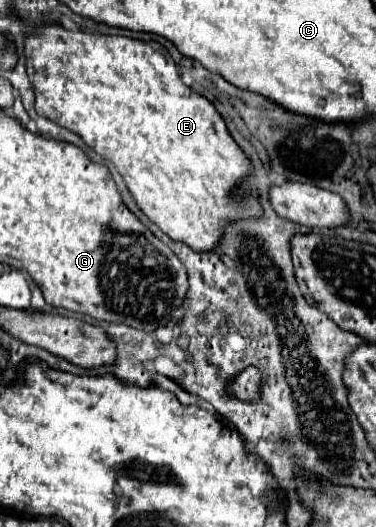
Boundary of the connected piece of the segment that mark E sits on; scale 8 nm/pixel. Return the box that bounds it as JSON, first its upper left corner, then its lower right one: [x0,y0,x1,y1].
[24,23,260,251]

